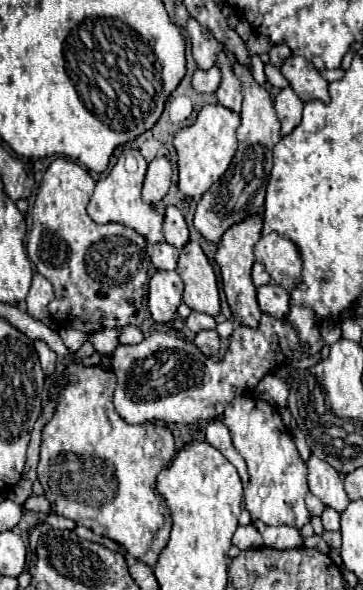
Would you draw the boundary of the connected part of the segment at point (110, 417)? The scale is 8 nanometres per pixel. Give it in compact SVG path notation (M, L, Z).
M69 363L63 371L67 383L59 387L51 383L51 399L57 399L53 417L43 427L41 459L37 465L37 477L43 485L45 497L51 503L51 511L73 519L77 525L89 527L99 535L107 535L121 543L127 553L147 565L155 565L161 549L167 545L171 531L171 515L163 497L155 491L157 473L175 457L175 439L165 425L125 423L113 407L113 391L117 377L109 367L85 367L83 363Z

